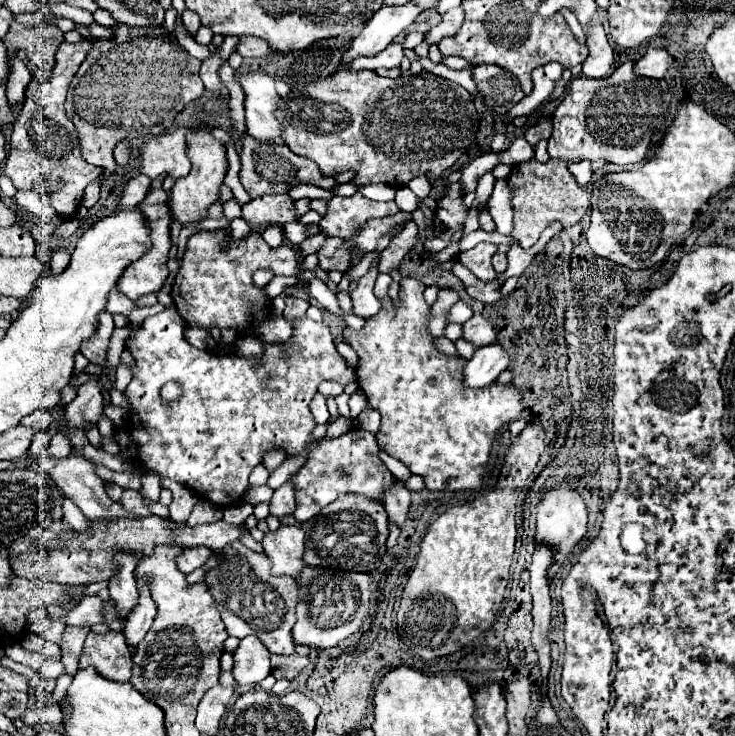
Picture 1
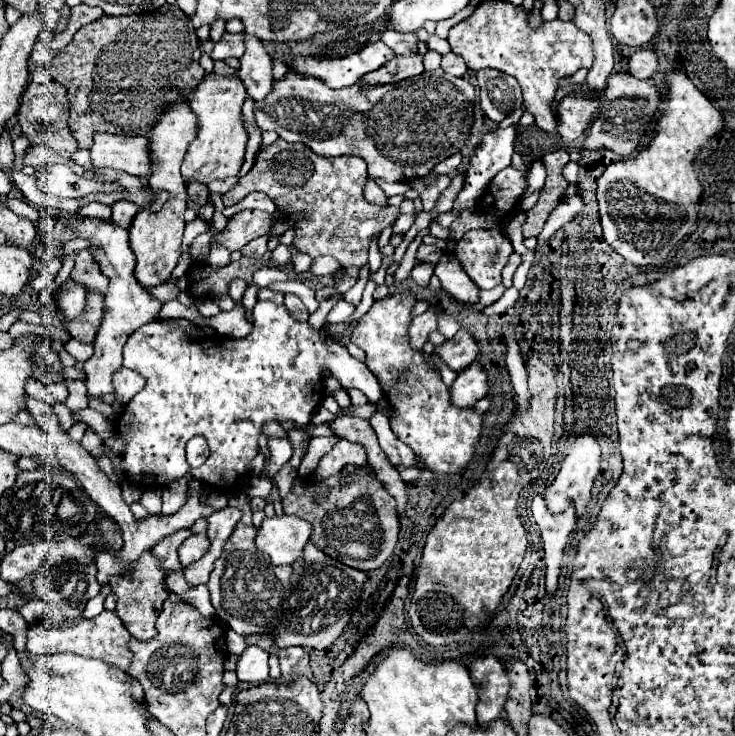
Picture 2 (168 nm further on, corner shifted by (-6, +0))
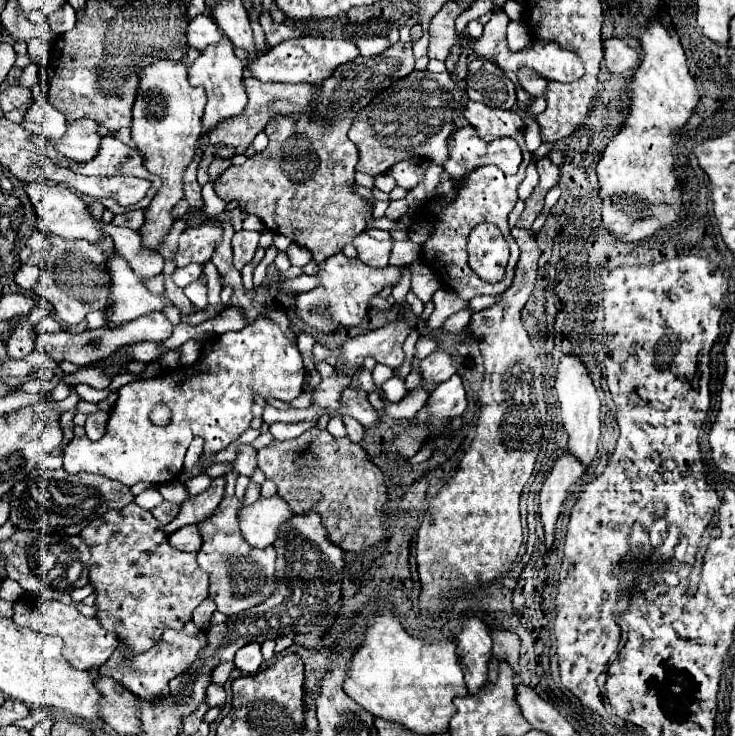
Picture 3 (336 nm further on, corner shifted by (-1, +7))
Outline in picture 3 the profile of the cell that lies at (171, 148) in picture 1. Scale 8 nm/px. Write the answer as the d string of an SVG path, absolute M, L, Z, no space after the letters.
M79 118L67 126L67 134L59 142L47 140L45 136L35 136L33 142L39 146L53 144L67 158L71 158L75 162L89 162L95 156L95 152L99 152L99 144L103 140L103 136L97 132L97 128L99 128L99 124L95 120Z

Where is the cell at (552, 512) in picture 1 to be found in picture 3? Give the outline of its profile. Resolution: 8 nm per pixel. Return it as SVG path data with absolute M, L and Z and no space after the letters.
M565 356L561 358L559 364L559 374L555 382L557 398L559 398L559 410L563 418L563 426L569 434L569 452L587 468L593 460L598 448L599 440L599 396L591 384L591 378L587 378L587 368L575 358L575 356Z

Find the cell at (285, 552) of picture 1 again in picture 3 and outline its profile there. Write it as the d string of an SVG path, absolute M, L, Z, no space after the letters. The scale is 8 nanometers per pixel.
M277 494L271 498L259 498L253 506L241 508L241 534L253 548L269 548L277 540L279 526L291 520L291 516L295 516L293 510Z

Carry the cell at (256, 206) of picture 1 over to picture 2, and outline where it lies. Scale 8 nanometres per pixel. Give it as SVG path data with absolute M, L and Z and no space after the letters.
M240 211L228 219L224 231L216 233L216 241L230 251L240 251L252 239L270 235L272 221L272 215L264 211Z

